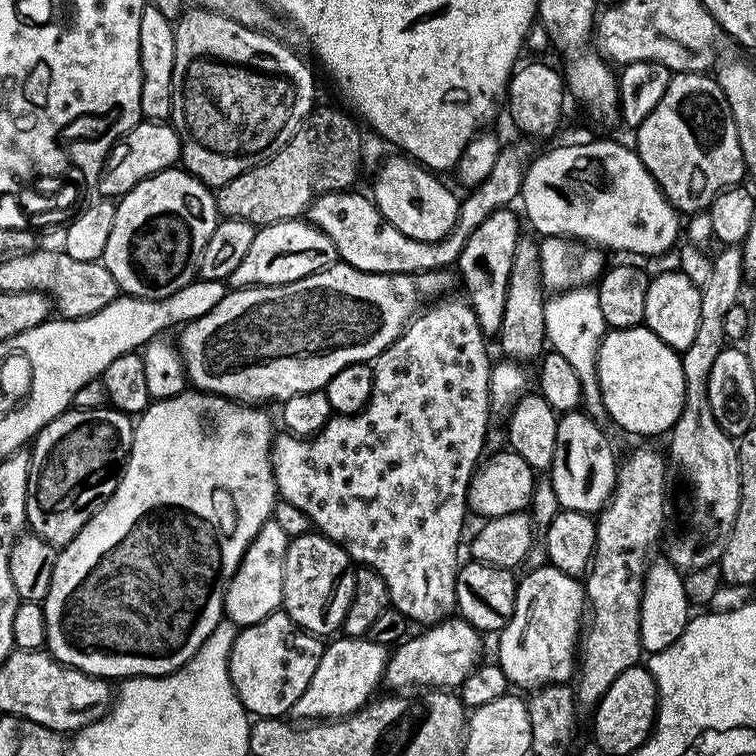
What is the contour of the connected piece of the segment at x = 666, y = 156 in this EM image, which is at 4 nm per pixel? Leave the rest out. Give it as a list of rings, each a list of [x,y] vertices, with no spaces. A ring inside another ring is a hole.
[[[678,72],[673,75],[662,102],[650,110],[646,122],[635,129],[634,151],[646,170],[656,179],[656,184],[672,207],[681,214],[700,212],[711,208],[714,198],[727,188],[735,188],[745,179],[742,146],[738,142],[738,130],[734,130],[734,118],[730,106],[711,75],[702,72]]]

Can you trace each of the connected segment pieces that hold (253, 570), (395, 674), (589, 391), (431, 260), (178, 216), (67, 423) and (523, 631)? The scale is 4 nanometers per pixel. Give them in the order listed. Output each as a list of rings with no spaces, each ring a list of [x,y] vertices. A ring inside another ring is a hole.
[[[269,518],[258,530],[250,546],[244,551],[238,570],[230,578],[224,595],[224,614],[238,626],[262,622],[271,612],[283,605],[282,566],[286,562],[289,536],[279,527],[278,522]]]
[[[445,618],[421,632],[424,632],[421,636],[409,635],[391,649],[388,664],[384,667],[383,683],[389,684],[392,690],[408,690],[411,684],[417,684],[420,690],[459,689],[466,674],[470,674],[481,659],[481,633],[459,618]]]
[[[595,287],[572,288],[569,292],[549,295],[544,301],[544,339],[551,351],[562,354],[562,358],[574,366],[574,374],[578,374],[578,382],[584,391],[583,407],[593,418],[605,415],[604,404],[600,401],[600,387],[596,381],[596,351],[607,331],[608,323],[606,318],[602,318],[602,305],[598,303]]]
[[[505,143],[503,147],[501,147],[500,153],[498,154],[498,159],[494,161],[494,166],[490,169],[490,174],[486,174],[486,178],[482,181],[481,184],[475,185],[471,189],[472,192],[467,197],[466,195],[460,201],[460,213],[458,214],[458,218],[454,222],[454,226],[448,233],[446,234],[446,238],[442,238],[441,240],[435,240],[434,242],[422,242],[418,238],[410,238],[406,234],[402,234],[402,230],[398,230],[398,226],[390,226],[390,222],[386,222],[386,218],[380,211],[377,210],[375,202],[370,199],[367,195],[364,196],[360,192],[356,192],[357,190],[345,190],[343,192],[331,192],[330,194],[322,194],[321,196],[315,196],[312,199],[312,204],[307,210],[306,219],[308,223],[314,225],[318,230],[322,230],[322,234],[326,234],[326,238],[330,238],[330,242],[334,242],[334,250],[336,251],[337,257],[343,263],[349,264],[350,266],[354,266],[358,270],[362,270],[363,272],[377,272],[378,274],[410,274],[411,276],[415,276],[417,272],[435,272],[437,270],[448,270],[453,267],[459,261],[460,255],[462,254],[462,246],[466,246],[466,238],[470,238],[470,234],[474,234],[474,230],[478,230],[478,226],[482,226],[482,222],[486,220],[490,216],[490,214],[496,212],[500,208],[509,207],[513,202],[512,199],[517,199],[520,196],[520,188],[524,185],[524,175],[526,174],[526,170],[528,169],[528,165],[532,163],[534,159],[534,151],[532,152],[532,148],[528,144],[508,144]]]
[[[170,167],[138,182],[134,190],[119,197],[114,226],[110,229],[110,238],[106,241],[102,262],[106,270],[114,274],[114,282],[123,295],[161,300],[170,294],[178,294],[178,290],[197,279],[202,250],[206,250],[206,242],[210,242],[210,234],[214,234],[217,223],[218,213],[213,189],[185,172],[183,167]]]
[[[111,406],[103,408],[71,407],[54,418],[31,441],[28,458],[28,489],[26,490],[27,527],[45,542],[59,550],[69,544],[90,522],[90,518],[114,494],[132,449],[134,420],[129,413],[117,412]]]
[[[536,566],[528,571],[532,572],[526,573],[525,576],[521,575],[516,586],[516,605],[514,606],[514,614],[510,618],[510,622],[507,626],[498,634],[498,640],[500,640],[500,657],[498,657],[498,663],[500,669],[506,674],[509,685],[516,687],[517,684],[520,688],[535,690],[538,688],[545,688],[547,684],[563,684],[573,679],[574,673],[578,668],[578,641],[582,631],[582,621],[586,616],[586,597],[583,583],[581,583],[577,577],[566,574],[562,570],[558,570],[551,566]]]

